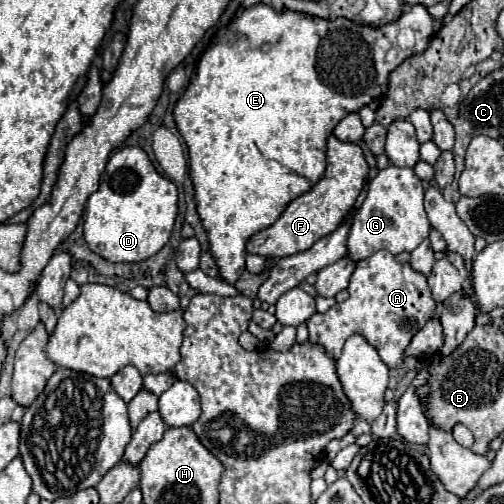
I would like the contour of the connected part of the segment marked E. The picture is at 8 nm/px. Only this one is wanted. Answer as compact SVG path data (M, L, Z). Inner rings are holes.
M255 4L251 8L247 8L241 16L237 16L223 42L207 48L197 63L197 70L189 80L187 90L183 92L183 96L177 100L173 110L173 116L177 125L179 134L183 136L187 150L191 146L189 152L189 176L195 188L195 204L197 204L197 212L199 218L203 222L203 228L207 232L209 238L209 246L211 246L211 256L219 268L219 278L227 284L235 284L237 278L241 276L241 272L245 270L245 244L247 240L255 234L261 232L265 228L269 228L281 214L283 210L289 206L291 200L295 200L297 196L305 194L309 188L313 188L313 184L317 184L317 180L323 176L325 172L325 142L327 136L333 132L333 128L349 114L349 112L357 112L361 110L363 104L369 104L371 100L383 96L387 92L387 80L389 80L389 72L393 72L403 60L421 54L427 46L429 46L429 38L433 34L433 18L429 16L425 6L413 6L409 12L405 12L399 20L373 28L373 26L361 26L355 24L347 18L335 18L335 20L323 20L317 16L307 16L307 14L299 14L299 12L273 12L273 8L269 8L267 4ZM399 34L411 34L411 46L403 48L399 46Z

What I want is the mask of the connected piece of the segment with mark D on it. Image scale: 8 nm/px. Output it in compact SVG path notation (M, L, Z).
M137 146L117 150L101 176L99 190L85 206L83 236L91 252L109 262L141 262L157 254L169 240L177 216L177 186L163 178L145 150Z

